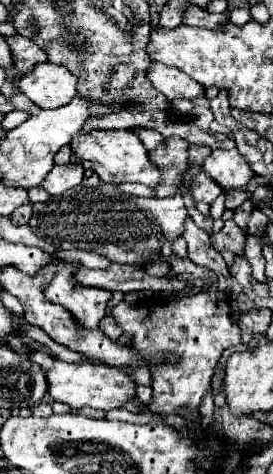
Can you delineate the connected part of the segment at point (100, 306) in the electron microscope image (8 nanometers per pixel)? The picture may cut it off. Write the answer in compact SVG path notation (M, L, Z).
M76 262L66 264L60 272L56 272L50 284L44 286L44 294L50 302L66 306L84 330L94 330L106 314L106 304L112 298L112 292L78 284L74 278L78 268L80 266Z

